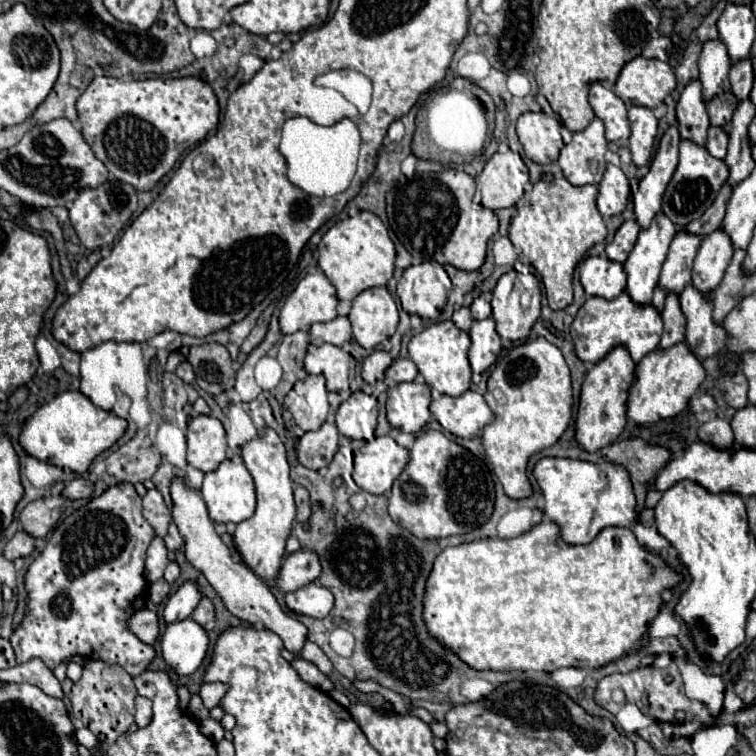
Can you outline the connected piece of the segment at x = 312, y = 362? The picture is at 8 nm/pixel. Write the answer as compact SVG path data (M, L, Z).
M321 345L315 353L307 353L305 369L313 375L325 375L327 391L341 391L349 385L349 363L354 358L335 345Z

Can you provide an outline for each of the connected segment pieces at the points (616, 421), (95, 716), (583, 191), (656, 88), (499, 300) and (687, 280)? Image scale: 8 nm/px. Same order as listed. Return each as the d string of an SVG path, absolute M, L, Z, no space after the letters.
M617 347L617 351L611 351L605 359L601 359L601 363L595 363L585 375L575 421L575 441L583 451L599 451L611 445L623 433L627 425L627 389L633 383L633 375L635 363L633 359L629 359L629 351L625 351L625 347Z
M89 659L83 665L81 679L73 685L73 691L69 693L71 699L71 715L79 719L99 741L111 745L115 743L127 729L135 723L135 697L137 689L133 683L133 677L121 667L111 665L99 659Z
M561 177L551 182L542 179L531 189L521 197L521 205L517 203L517 215L509 225L508 237L517 252L516 260L527 260L541 275L549 307L557 311L565 309L573 301L571 279L575 265L595 243L605 241L607 227L595 205L595 185L575 187L565 177Z
M637 57L629 61L617 83L615 95L627 105L643 105L643 107L659 107L665 97L675 89L675 73L673 69L659 59Z
M507 271L505 275L501 275L495 289L493 289L493 301L491 301L493 319L497 323L497 333L509 341L527 339L533 323L537 321L537 317L541 313L539 301L541 301L541 287L539 287L539 281L533 273Z
M681 231L677 233L677 239L673 239L657 283L667 295L681 293L687 285L691 285L691 267L699 243L701 239L693 239L693 235L681 235Z

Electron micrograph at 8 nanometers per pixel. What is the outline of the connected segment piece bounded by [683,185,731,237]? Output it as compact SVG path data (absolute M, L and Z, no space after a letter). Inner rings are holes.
M725 185L721 195L717 197L717 201L713 203L713 207L709 207L709 211L705 211L705 215L701 219L695 219L693 223L685 225L683 231L693 233L697 237L705 237L705 235L713 233L715 229L719 229L721 227L721 215L725 215L725 199L729 197L729 191L731 191L731 187Z

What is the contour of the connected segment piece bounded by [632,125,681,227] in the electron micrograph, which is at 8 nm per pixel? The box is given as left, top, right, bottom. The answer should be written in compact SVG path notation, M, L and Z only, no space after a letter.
M671 125L659 143L659 151L651 161L649 173L639 181L638 191L632 195L635 219L641 227L647 227L651 219L661 211L665 187L677 169L679 143L681 137L677 125Z

